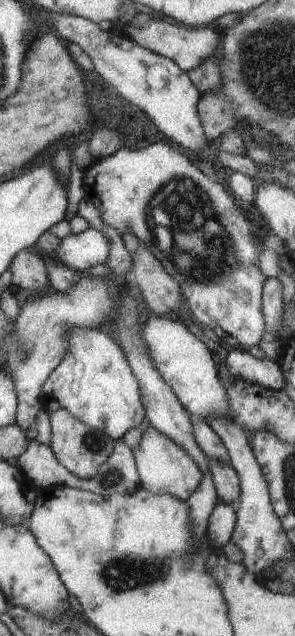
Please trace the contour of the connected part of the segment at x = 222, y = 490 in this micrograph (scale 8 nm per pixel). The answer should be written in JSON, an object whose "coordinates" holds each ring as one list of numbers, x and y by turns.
{"coordinates":[[215,459,208,460,208,467,216,486,219,502,236,506,236,503,240,499,241,489,239,486,239,477,235,469,231,464]]}

